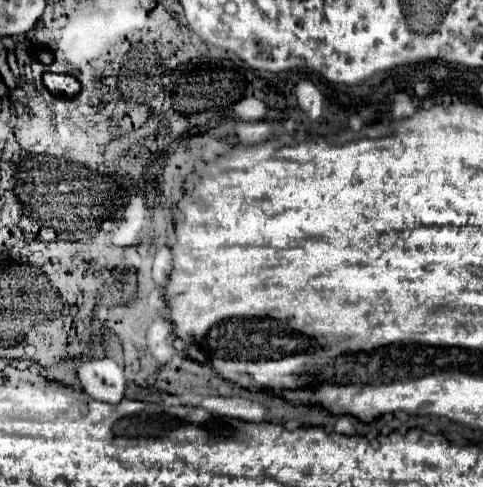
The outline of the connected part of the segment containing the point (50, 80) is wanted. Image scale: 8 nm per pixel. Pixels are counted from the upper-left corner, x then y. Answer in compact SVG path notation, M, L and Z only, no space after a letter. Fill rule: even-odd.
M45 73L43 75L43 83L45 87L57 95L57 97L75 97L79 91L81 91L81 85L79 81L73 77L73 75L55 75L55 73Z

